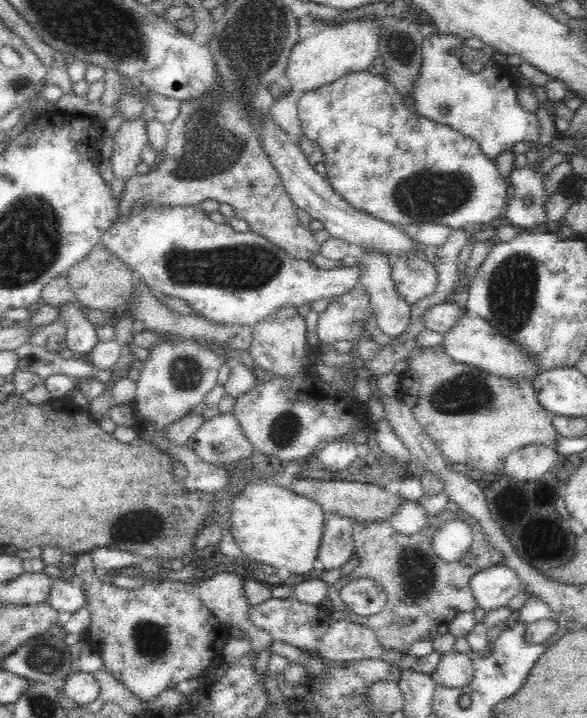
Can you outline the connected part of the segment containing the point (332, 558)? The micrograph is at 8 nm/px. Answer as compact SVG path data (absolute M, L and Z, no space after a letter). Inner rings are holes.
M327 515L323 523L321 544L316 556L318 569L340 569L354 551L353 520Z

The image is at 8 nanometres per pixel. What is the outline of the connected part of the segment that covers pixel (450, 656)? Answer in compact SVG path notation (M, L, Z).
M455 649L443 654L436 668L428 675L437 685L448 688L463 688L473 679L475 668L469 652L462 653Z

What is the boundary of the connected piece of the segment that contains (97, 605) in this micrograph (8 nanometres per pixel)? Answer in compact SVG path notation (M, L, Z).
M89 553L76 554L76 560L76 574L82 583L86 605L91 614L85 642L100 656L101 670L116 677L132 695L141 701L152 700L164 690L176 688L179 682L192 678L202 679L209 669L218 664L222 652L220 644L226 628L202 604L198 592L190 583L167 580L144 583L134 590L118 588L101 580L101 573L93 566Z

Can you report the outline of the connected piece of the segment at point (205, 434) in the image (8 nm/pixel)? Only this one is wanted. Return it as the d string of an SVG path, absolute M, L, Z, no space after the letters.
M232 412L217 414L202 422L185 445L200 460L215 465L238 465L247 462L254 452Z

